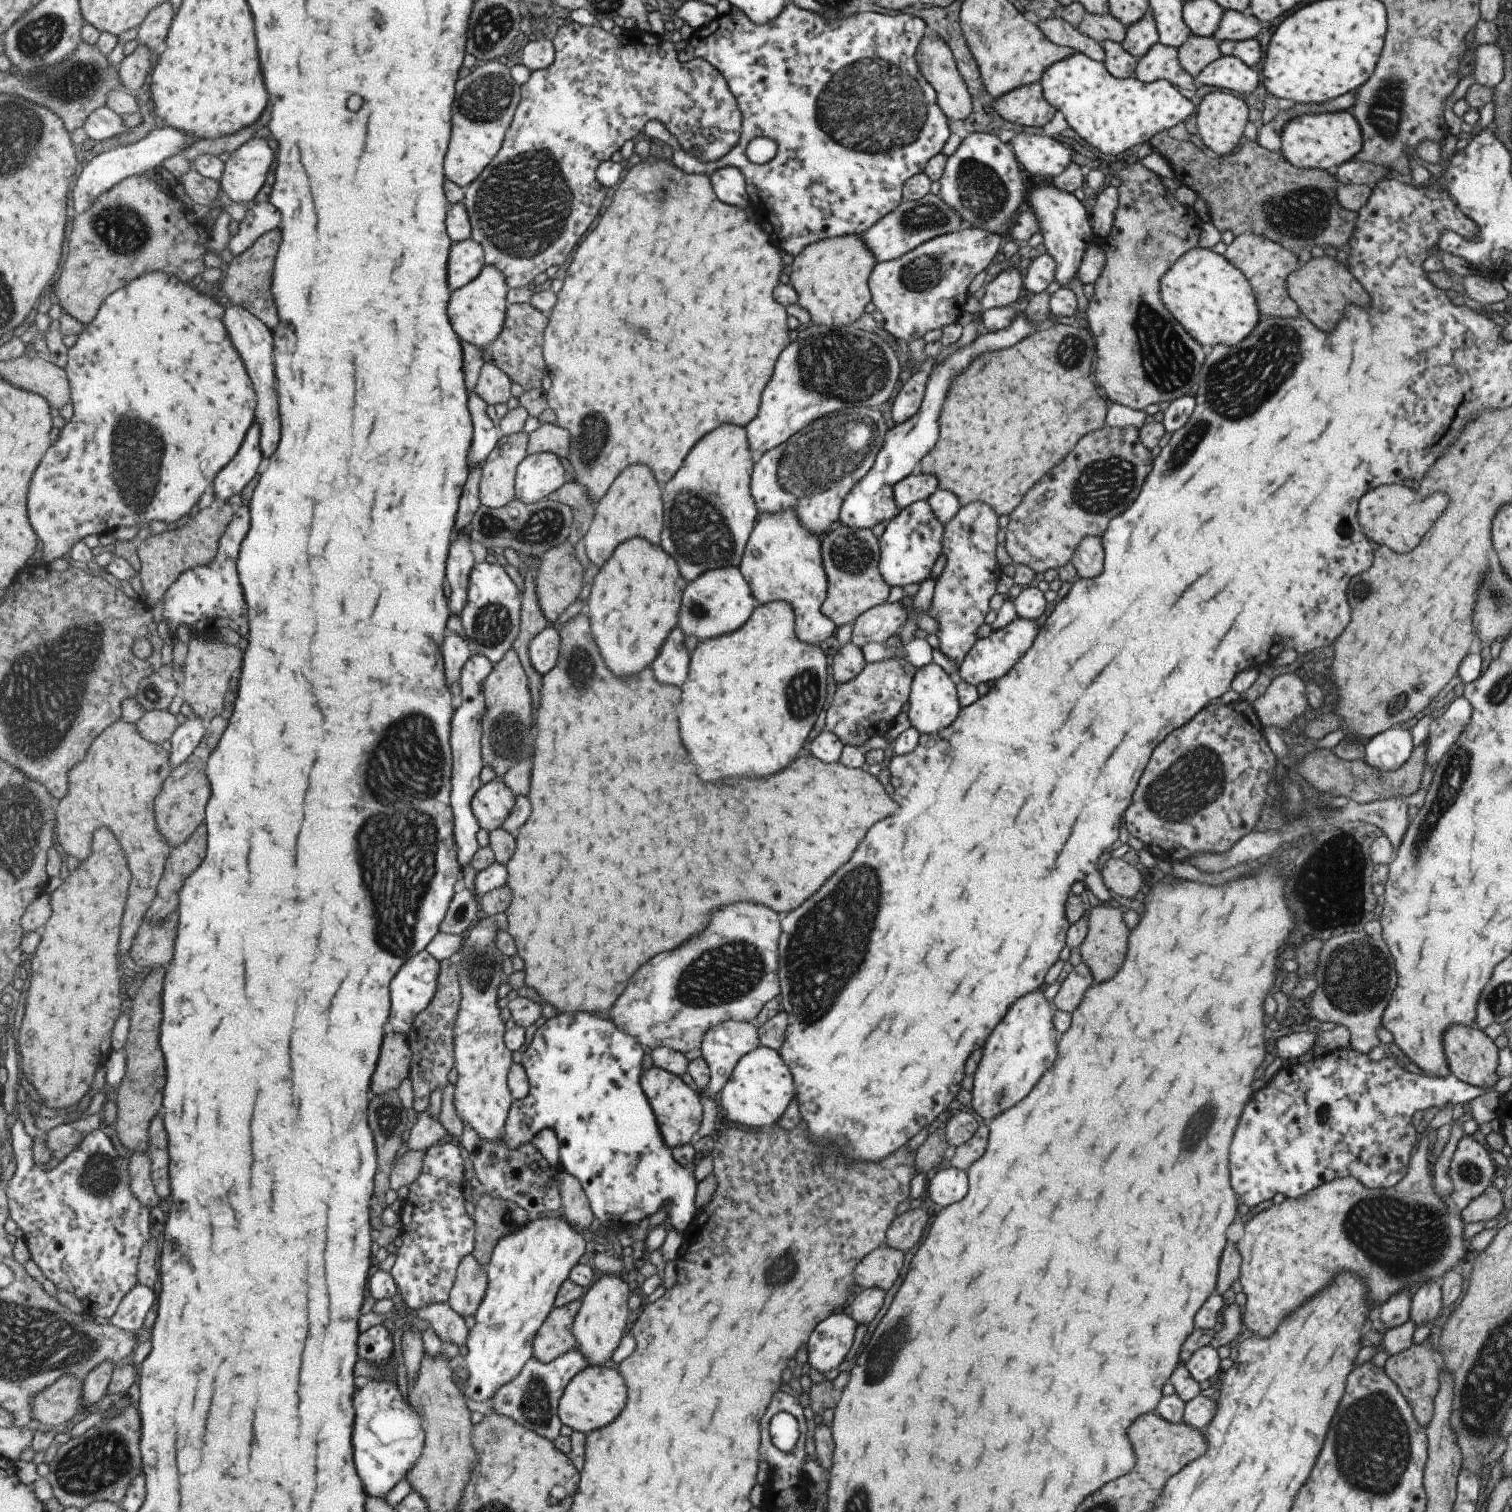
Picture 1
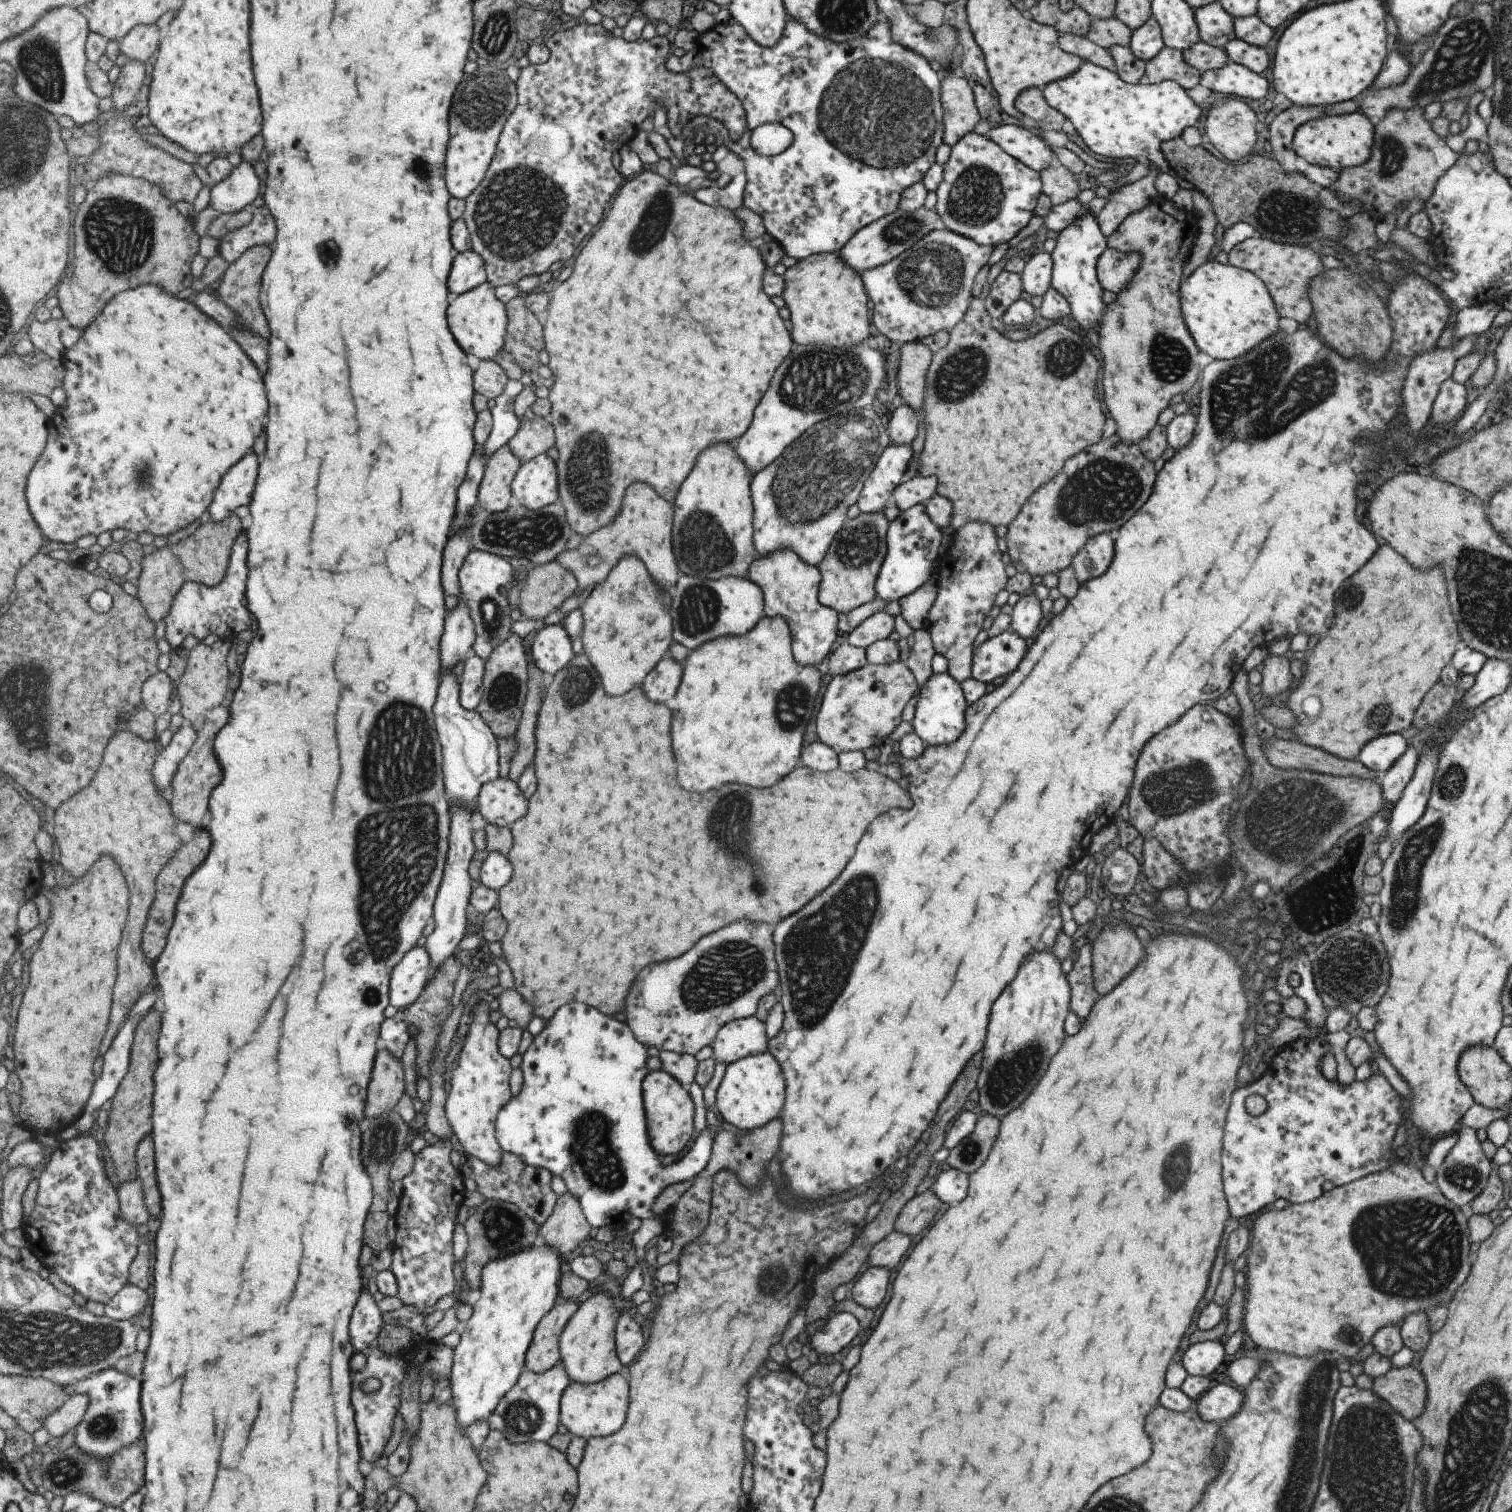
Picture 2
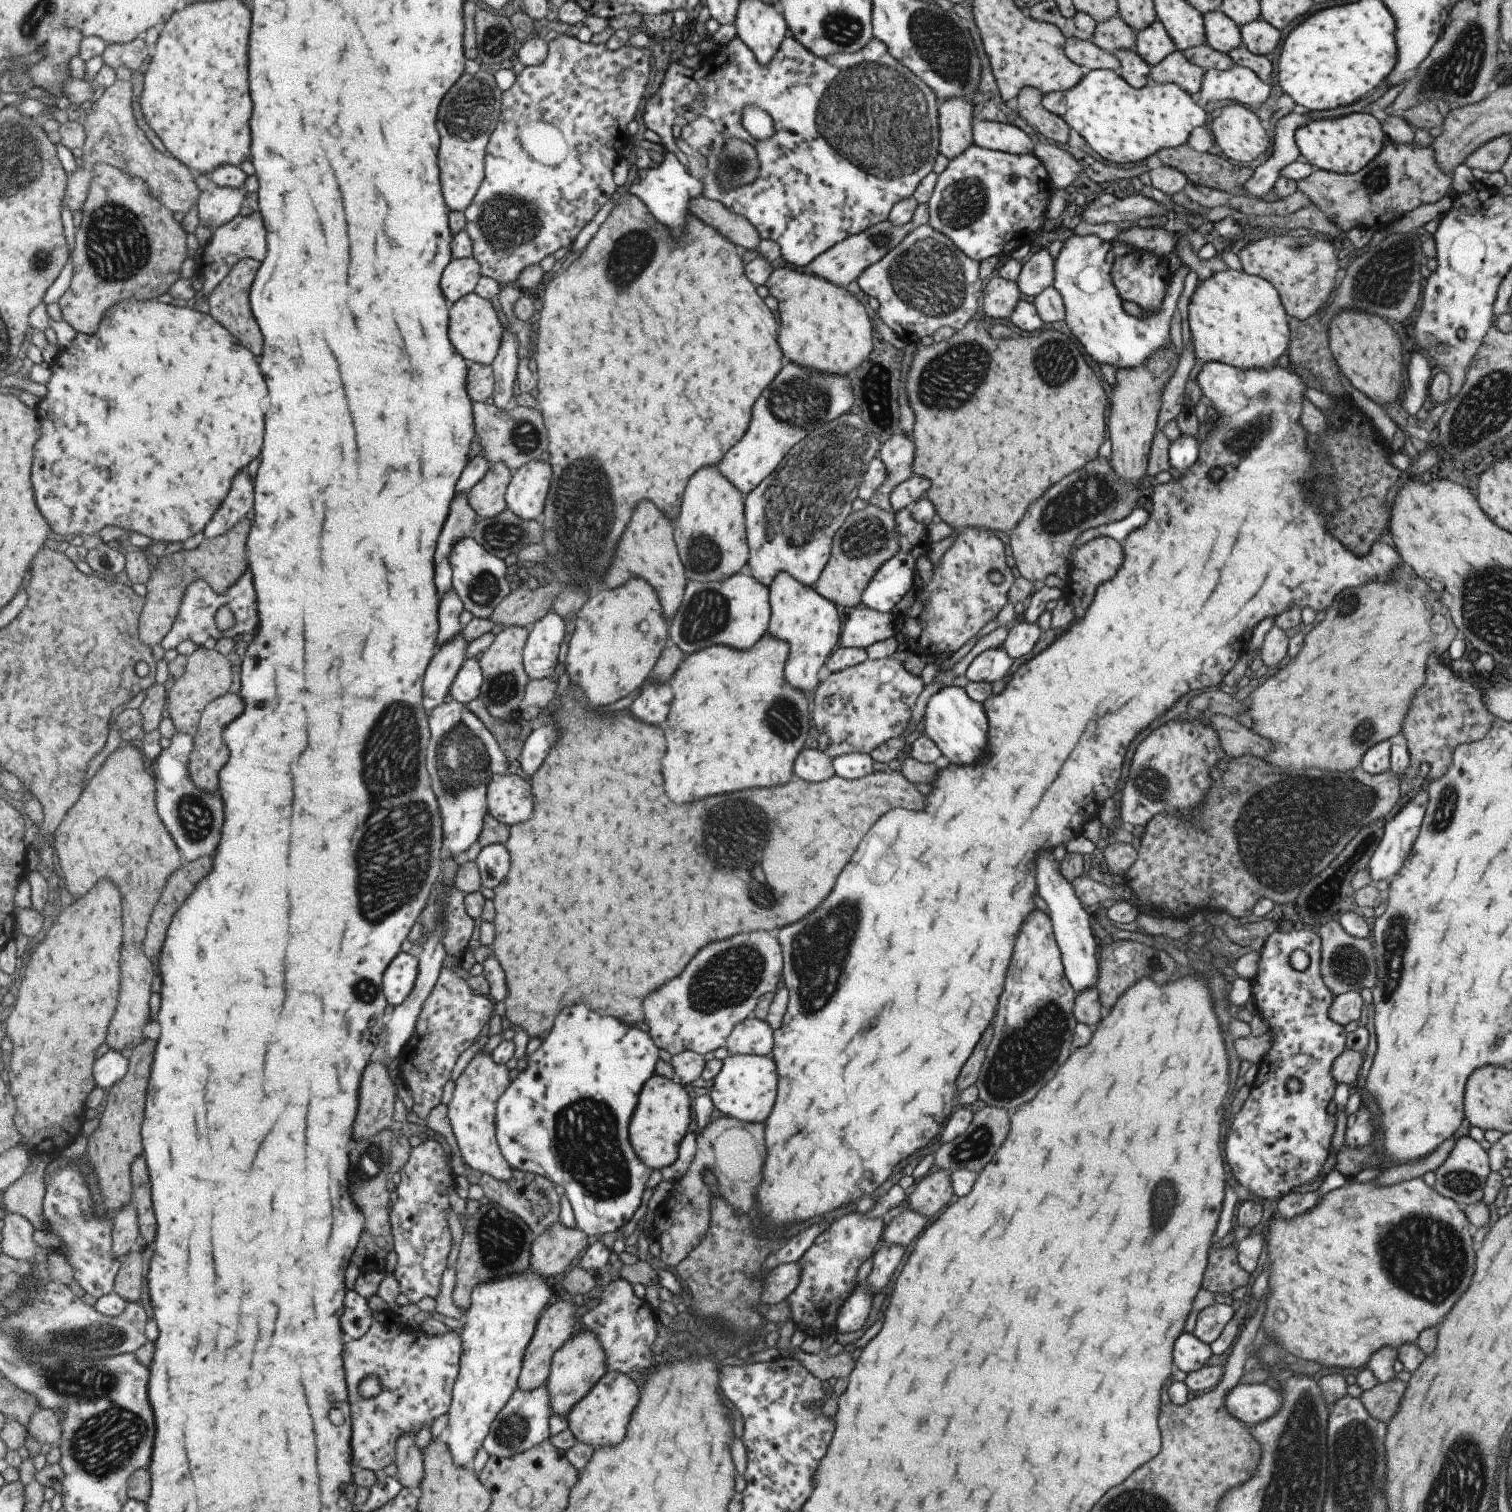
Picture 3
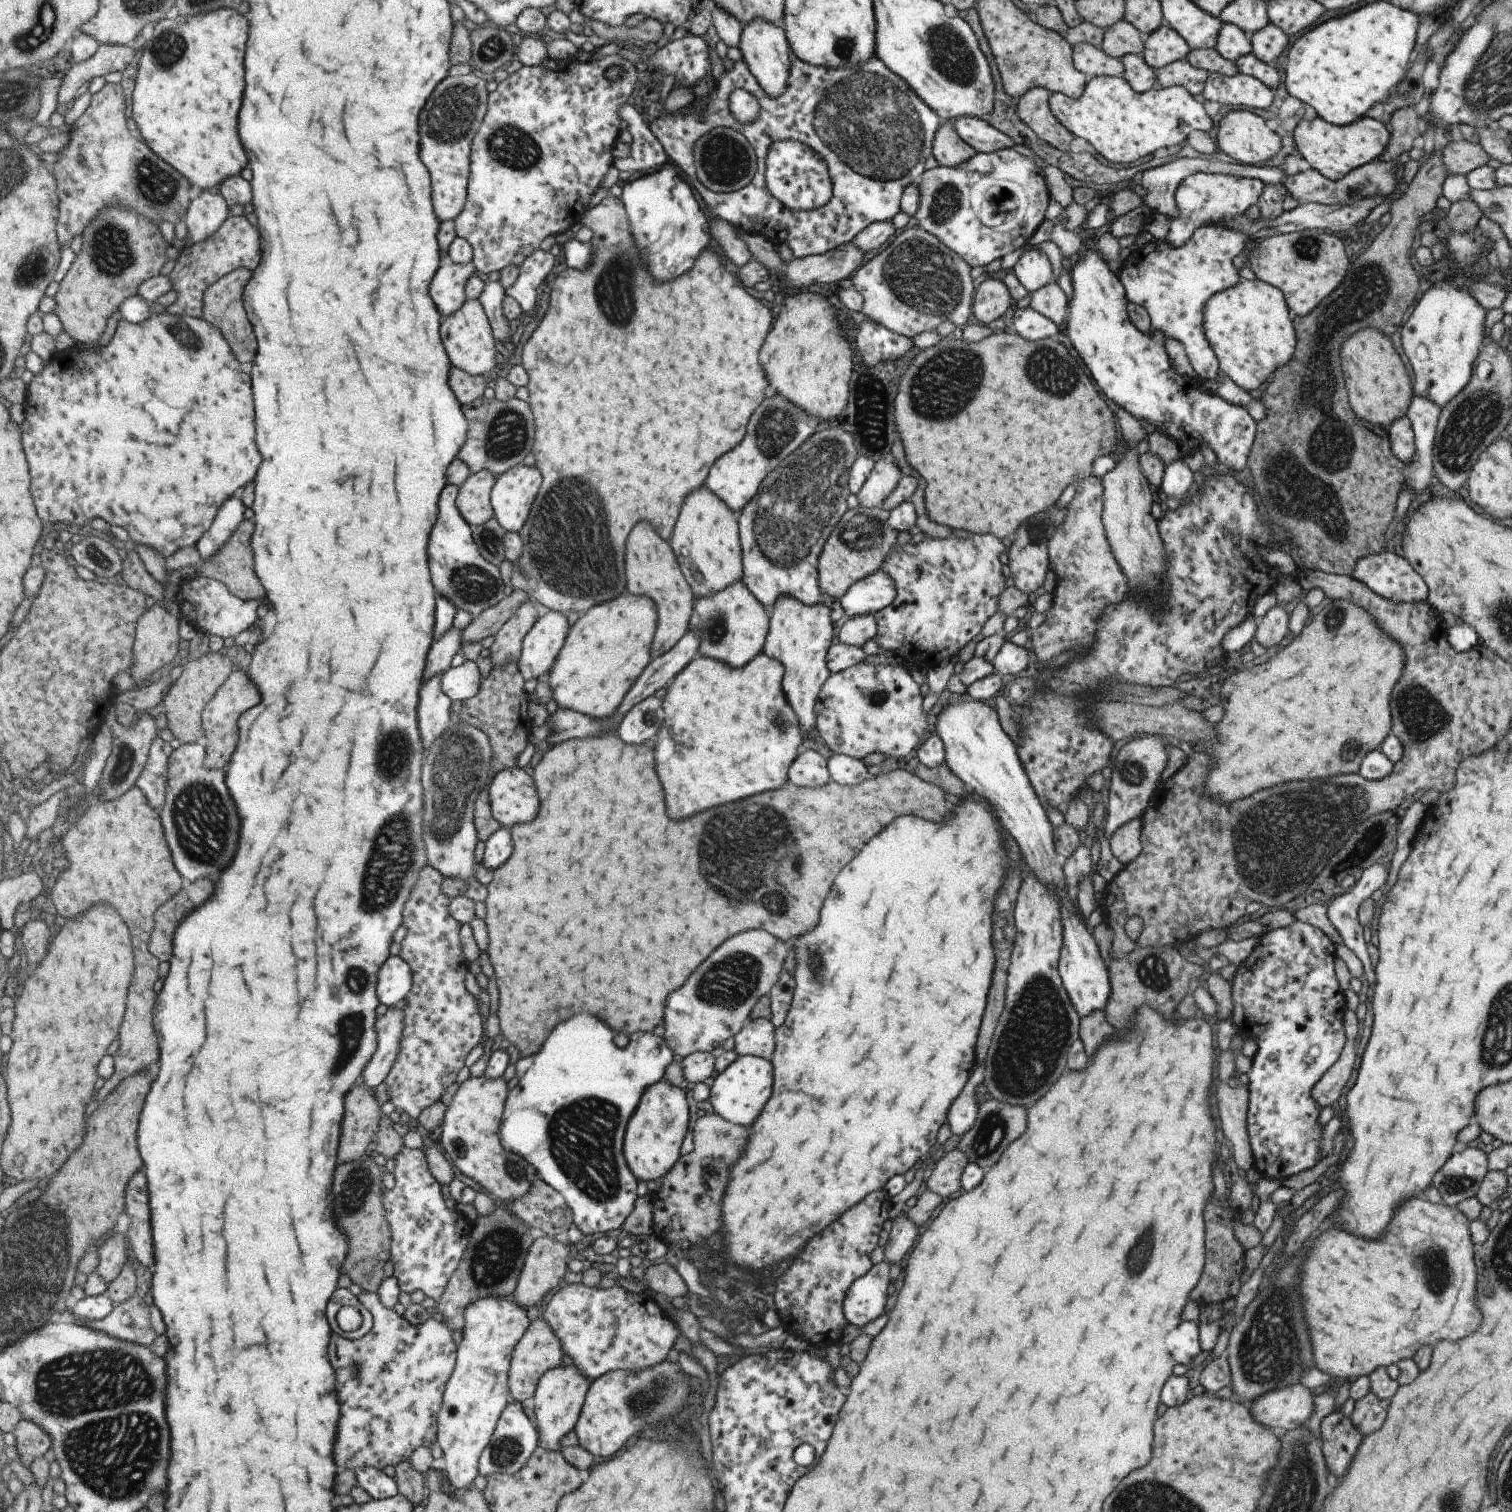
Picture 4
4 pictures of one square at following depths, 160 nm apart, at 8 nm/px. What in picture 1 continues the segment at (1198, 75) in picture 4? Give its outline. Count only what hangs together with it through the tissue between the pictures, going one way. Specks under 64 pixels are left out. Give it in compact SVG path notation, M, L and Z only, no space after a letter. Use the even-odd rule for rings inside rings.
M1159 42L1152 44L1143 56L1136 59L1132 74L1142 83L1165 79L1176 89L1195 90L1197 87L1196 80L1179 66L1176 48Z

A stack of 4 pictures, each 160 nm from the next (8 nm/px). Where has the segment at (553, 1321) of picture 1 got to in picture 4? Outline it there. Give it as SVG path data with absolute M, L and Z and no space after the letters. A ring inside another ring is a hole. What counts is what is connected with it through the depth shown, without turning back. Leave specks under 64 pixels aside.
M536 1319L531 1322L526 1336L523 1336L522 1343L515 1348L514 1358L510 1369L510 1395L512 1399L523 1404L530 1403L538 1391L539 1382L547 1374L559 1368L567 1359L567 1352L553 1328L546 1320Z

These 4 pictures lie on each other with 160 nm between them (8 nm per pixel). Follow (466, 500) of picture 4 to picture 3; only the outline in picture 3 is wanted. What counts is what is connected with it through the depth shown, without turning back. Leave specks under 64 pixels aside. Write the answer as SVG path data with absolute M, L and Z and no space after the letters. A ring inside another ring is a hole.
M499 461L491 466L485 478L482 478L469 492L469 502L479 517L497 518L508 509L506 494L510 487L512 471L507 464Z

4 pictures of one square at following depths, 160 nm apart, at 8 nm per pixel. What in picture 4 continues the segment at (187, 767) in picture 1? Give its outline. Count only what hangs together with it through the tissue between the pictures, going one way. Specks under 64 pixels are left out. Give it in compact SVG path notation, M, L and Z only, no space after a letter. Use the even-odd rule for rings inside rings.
M234 671L234 675L219 688L218 694L214 700L205 708L203 712L204 733L207 737L207 768L225 768L233 756L233 752L237 750L237 742L239 742L239 728L237 722L243 716L243 712L247 712L249 708L257 706L261 702L261 694L257 690L257 686L247 678L247 674Z

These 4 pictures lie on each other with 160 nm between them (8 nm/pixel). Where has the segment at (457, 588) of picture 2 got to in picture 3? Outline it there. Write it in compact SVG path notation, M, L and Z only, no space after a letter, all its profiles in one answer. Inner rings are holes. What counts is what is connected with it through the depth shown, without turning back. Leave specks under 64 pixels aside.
M451 587L447 594L441 598L439 647L442 647L463 630L463 626L461 626L461 612L465 608L466 606L455 587Z

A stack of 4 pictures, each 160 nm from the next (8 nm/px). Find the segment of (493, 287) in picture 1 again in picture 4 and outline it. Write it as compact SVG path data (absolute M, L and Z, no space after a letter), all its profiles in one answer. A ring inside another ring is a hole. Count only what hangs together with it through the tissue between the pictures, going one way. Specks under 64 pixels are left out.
M468 299L454 315L443 318L443 344L451 356L455 368L471 374L482 376L491 372L500 360L495 346L494 326L479 299Z

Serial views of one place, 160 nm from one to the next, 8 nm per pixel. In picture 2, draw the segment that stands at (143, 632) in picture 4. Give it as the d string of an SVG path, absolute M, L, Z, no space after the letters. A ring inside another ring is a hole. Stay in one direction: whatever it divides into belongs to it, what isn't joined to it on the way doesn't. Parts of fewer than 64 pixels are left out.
M237 514L221 523L208 520L186 540L179 541L175 546L166 544L164 547L155 548L152 554L145 556L142 562L142 573L137 580L137 596L142 600L153 622L165 620L170 614L175 595L187 581L197 582L207 587L223 584L229 570L234 542L241 534L241 530L243 530L243 524Z

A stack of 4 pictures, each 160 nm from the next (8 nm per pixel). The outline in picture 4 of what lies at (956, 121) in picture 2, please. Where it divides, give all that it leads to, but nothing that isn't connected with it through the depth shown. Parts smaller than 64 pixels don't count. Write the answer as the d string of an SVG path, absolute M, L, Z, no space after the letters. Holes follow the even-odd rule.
M943 122L937 128L931 146L931 155L937 164L953 168L969 160L973 154L976 154L976 151L957 138L951 122Z

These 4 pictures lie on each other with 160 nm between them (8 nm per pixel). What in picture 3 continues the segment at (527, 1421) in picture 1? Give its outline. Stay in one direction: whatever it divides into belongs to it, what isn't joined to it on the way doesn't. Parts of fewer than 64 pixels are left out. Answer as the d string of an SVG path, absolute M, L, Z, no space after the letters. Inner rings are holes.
M547 1384L534 1391L519 1389L514 1392L509 1403L503 1408L490 1428L484 1444L489 1456L505 1458L529 1451L530 1448L545 1442L551 1436L549 1420L552 1414L552 1396Z

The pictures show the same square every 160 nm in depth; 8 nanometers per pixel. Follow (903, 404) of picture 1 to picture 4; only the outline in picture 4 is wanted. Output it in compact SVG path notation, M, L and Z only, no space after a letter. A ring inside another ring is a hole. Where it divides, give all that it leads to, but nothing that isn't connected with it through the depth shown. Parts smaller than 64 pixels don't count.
M877 460L874 462L871 472L867 474L865 482L855 494L861 508L880 508L881 503L891 494L895 484L899 482L902 474L899 468L893 464L893 460Z

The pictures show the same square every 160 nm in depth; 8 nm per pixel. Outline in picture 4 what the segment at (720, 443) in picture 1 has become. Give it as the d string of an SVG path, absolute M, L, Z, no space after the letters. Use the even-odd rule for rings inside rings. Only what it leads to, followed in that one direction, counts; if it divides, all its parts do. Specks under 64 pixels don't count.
M703 485L685 496L669 544L694 598L707 598L730 584L741 581L737 517Z

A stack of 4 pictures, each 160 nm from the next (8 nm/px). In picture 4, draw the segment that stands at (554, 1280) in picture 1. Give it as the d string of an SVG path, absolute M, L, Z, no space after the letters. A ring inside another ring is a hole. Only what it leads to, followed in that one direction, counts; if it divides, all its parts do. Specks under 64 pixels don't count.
M483 1298L466 1310L464 1337L458 1346L458 1367L447 1384L442 1412L439 1412L438 1444L446 1462L445 1472L455 1490L473 1488L480 1474L483 1452L498 1428L503 1412L513 1401L510 1395L510 1369L515 1348L530 1328L527 1309L509 1298Z

